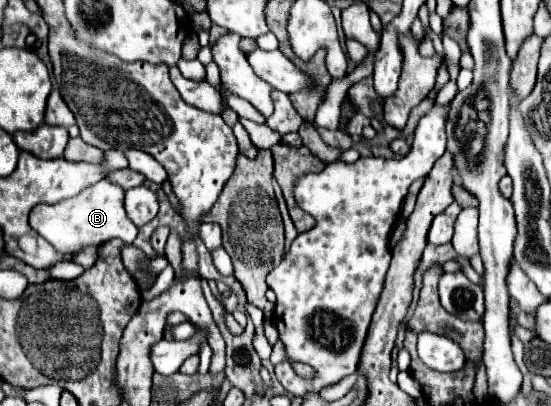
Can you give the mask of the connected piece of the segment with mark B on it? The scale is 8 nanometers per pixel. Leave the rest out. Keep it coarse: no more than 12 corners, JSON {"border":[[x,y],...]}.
{"border":[[108,179],[54,205],[30,227],[72,257],[138,229]]}

